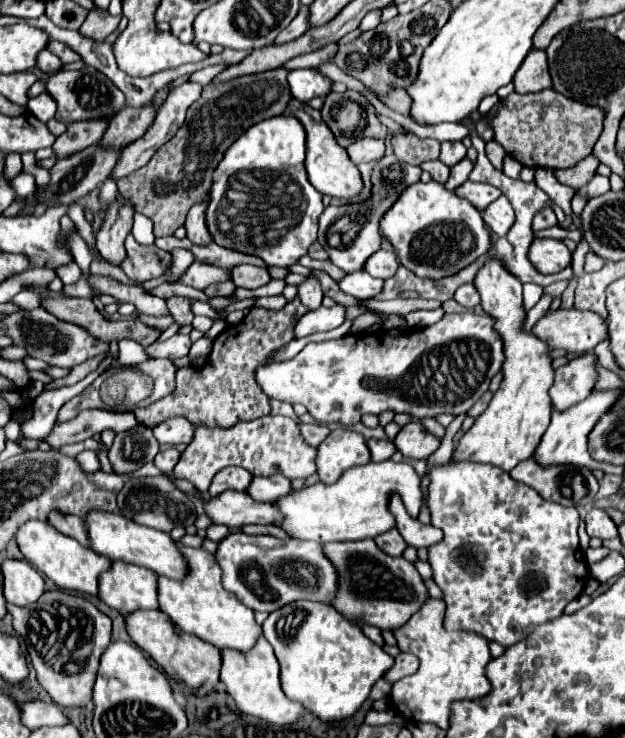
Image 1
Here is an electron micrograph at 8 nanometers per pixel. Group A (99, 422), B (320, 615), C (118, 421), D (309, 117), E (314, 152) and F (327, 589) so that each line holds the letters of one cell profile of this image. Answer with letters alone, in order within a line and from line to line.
A C
B
D E
F

